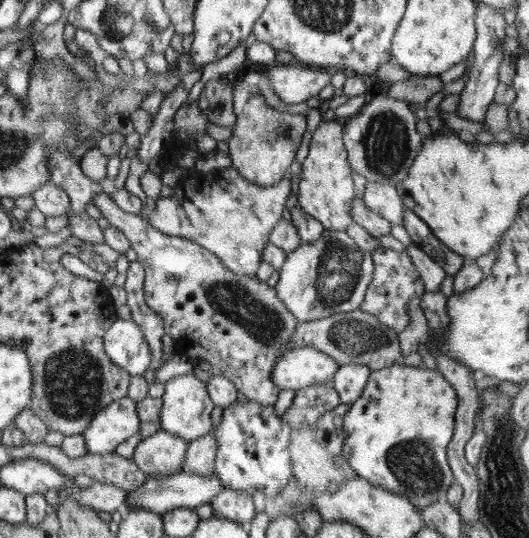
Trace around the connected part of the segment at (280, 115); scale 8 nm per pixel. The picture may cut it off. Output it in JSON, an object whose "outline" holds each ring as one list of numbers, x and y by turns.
{"outline":[[252,78,237,82,233,88,233,110,237,118,228,141,231,167,249,182,261,186,278,183,294,163,303,131,306,131,307,112,294,115,269,106]]}

